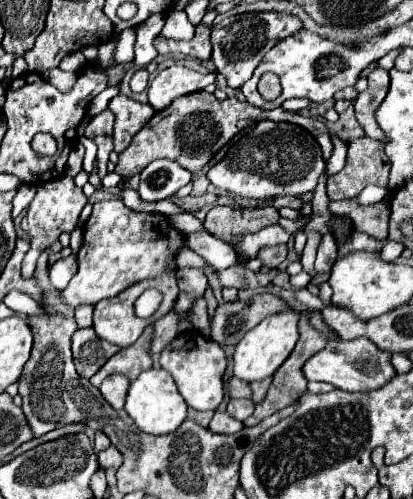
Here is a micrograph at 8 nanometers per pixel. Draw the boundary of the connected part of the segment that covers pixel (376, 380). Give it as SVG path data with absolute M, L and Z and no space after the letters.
M355 340L355 342L327 342L323 350L313 354L305 364L303 364L303 374L307 380L317 380L317 382L327 382L337 386L339 390L347 392L367 392L367 390L377 390L385 382L389 382L395 376L395 370L391 366L391 354L375 350L371 342L367 340Z

